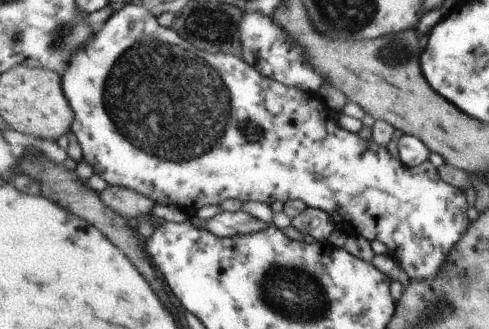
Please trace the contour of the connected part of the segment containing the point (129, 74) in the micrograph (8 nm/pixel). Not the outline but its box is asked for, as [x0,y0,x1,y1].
[62,1,470,279]

